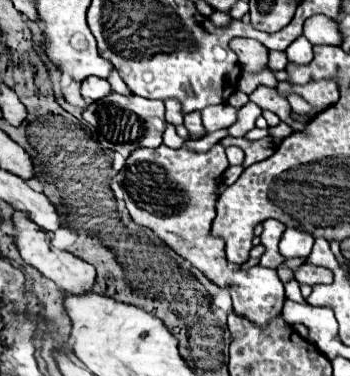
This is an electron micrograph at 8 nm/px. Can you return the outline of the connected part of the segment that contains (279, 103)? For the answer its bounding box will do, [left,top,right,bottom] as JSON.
[249,87,307,133]

